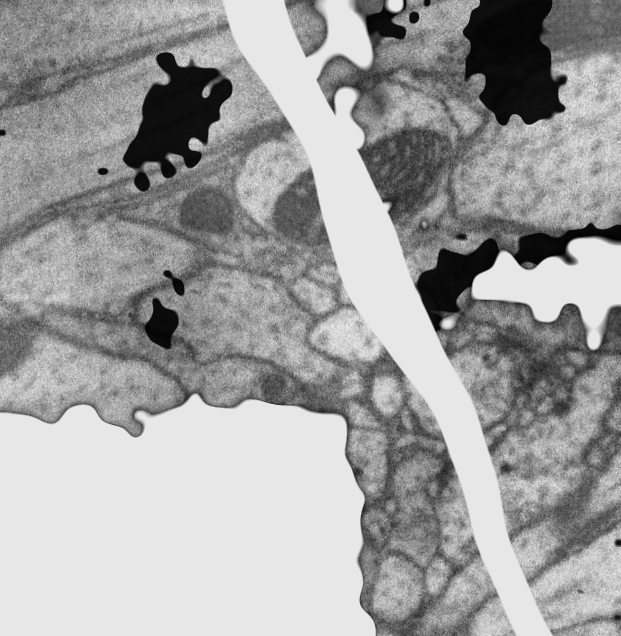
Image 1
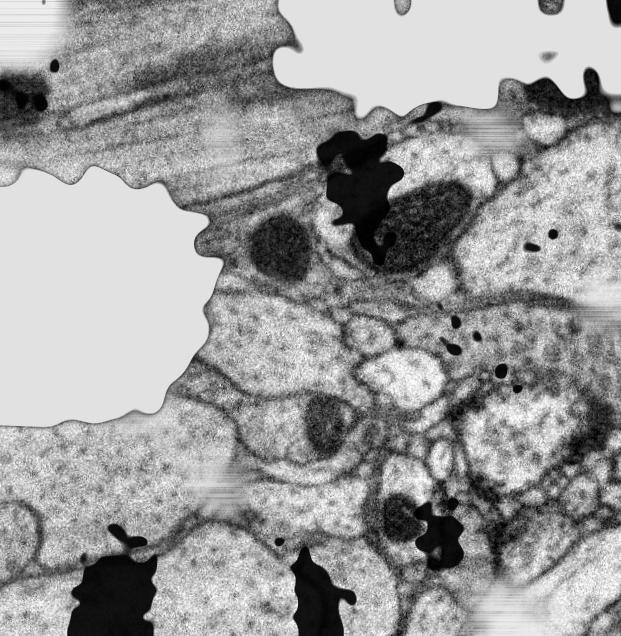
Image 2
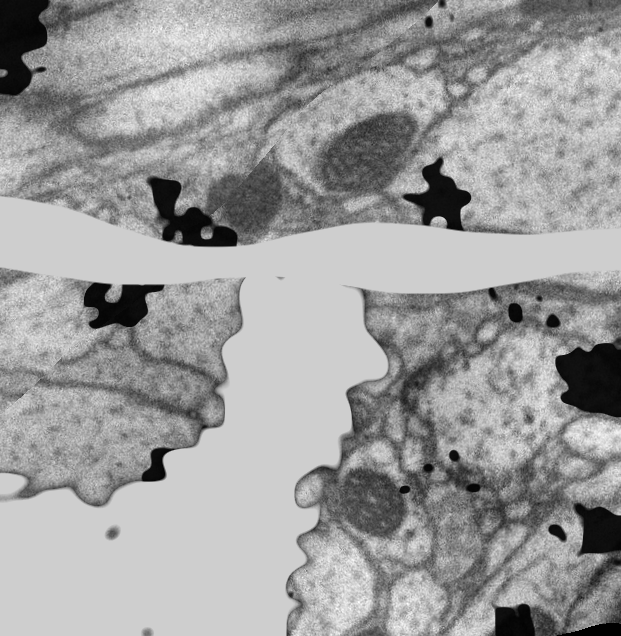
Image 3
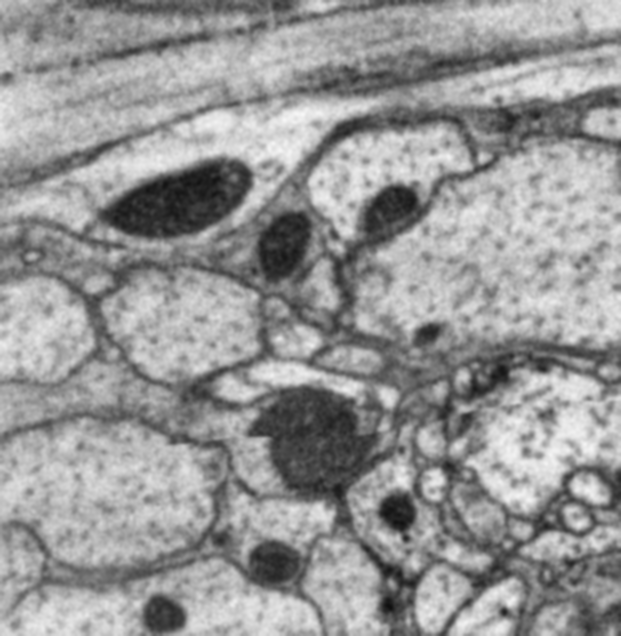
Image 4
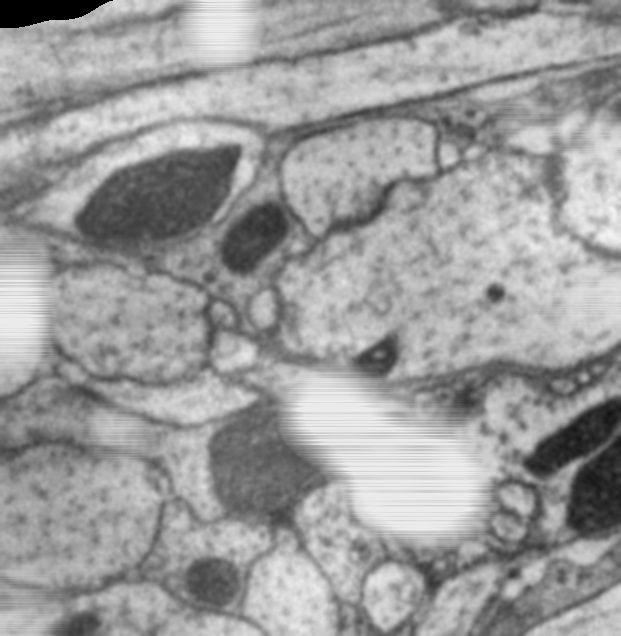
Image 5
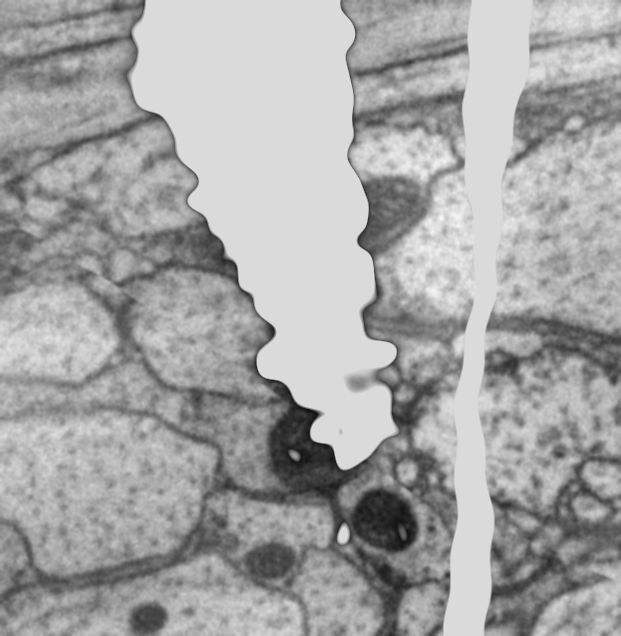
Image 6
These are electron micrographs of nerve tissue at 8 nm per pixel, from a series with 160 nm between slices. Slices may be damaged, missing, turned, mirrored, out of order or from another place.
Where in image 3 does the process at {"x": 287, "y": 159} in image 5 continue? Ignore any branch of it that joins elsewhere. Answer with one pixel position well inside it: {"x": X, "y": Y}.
{"x": 347, "y": 139}

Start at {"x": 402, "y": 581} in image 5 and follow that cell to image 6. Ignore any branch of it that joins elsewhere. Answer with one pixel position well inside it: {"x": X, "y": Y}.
{"x": 422, "y": 609}

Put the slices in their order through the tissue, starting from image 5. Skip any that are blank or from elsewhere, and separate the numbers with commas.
5, 4, 6, 3, 2, 1

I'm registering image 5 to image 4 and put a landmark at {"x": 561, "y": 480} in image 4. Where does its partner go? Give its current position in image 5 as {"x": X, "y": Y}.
{"x": 509, "y": 490}

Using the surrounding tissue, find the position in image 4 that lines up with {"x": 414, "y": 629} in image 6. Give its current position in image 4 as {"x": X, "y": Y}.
{"x": 432, "y": 622}

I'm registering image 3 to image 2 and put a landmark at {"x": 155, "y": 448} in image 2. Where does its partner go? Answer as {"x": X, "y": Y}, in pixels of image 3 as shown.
{"x": 129, "y": 437}

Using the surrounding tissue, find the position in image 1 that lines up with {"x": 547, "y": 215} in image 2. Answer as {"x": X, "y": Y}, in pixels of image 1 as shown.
{"x": 507, "y": 154}

